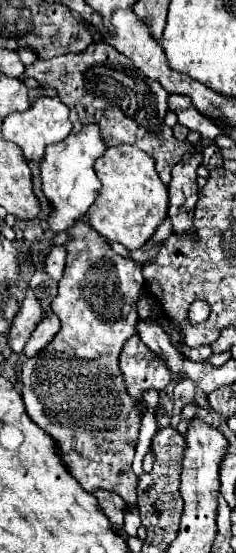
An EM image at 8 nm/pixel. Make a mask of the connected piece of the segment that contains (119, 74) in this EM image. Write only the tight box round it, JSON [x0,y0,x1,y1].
[20,39,196,183]

